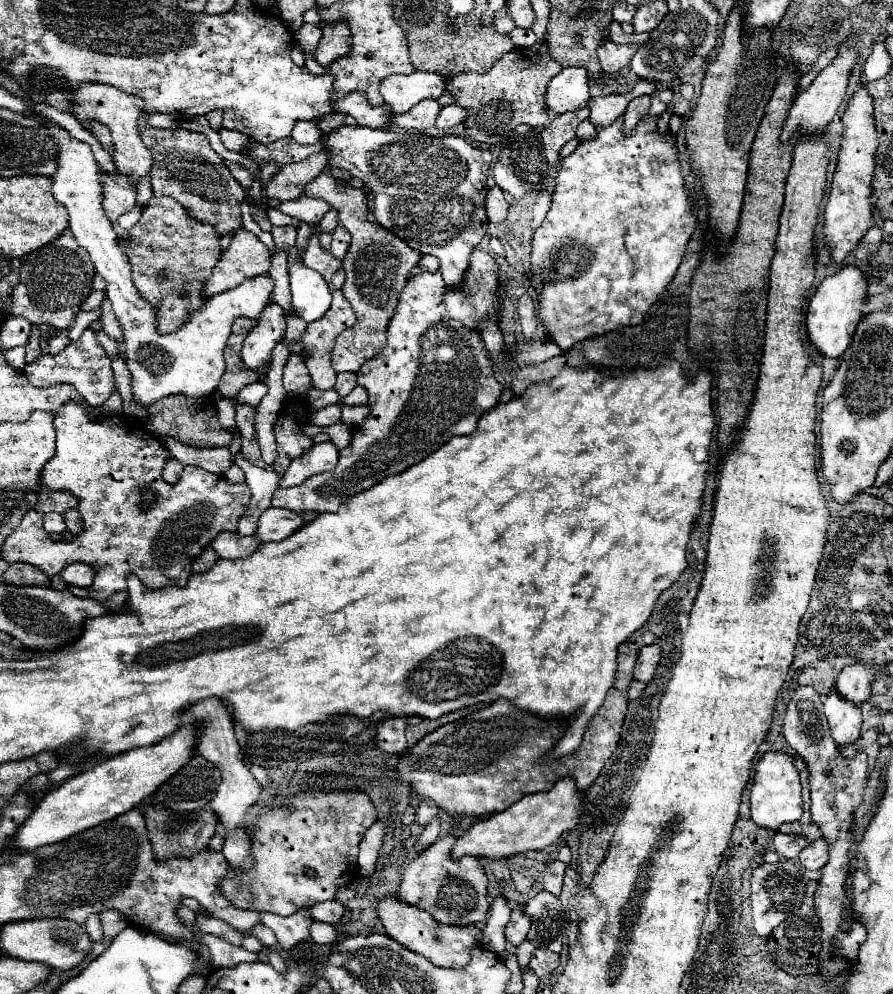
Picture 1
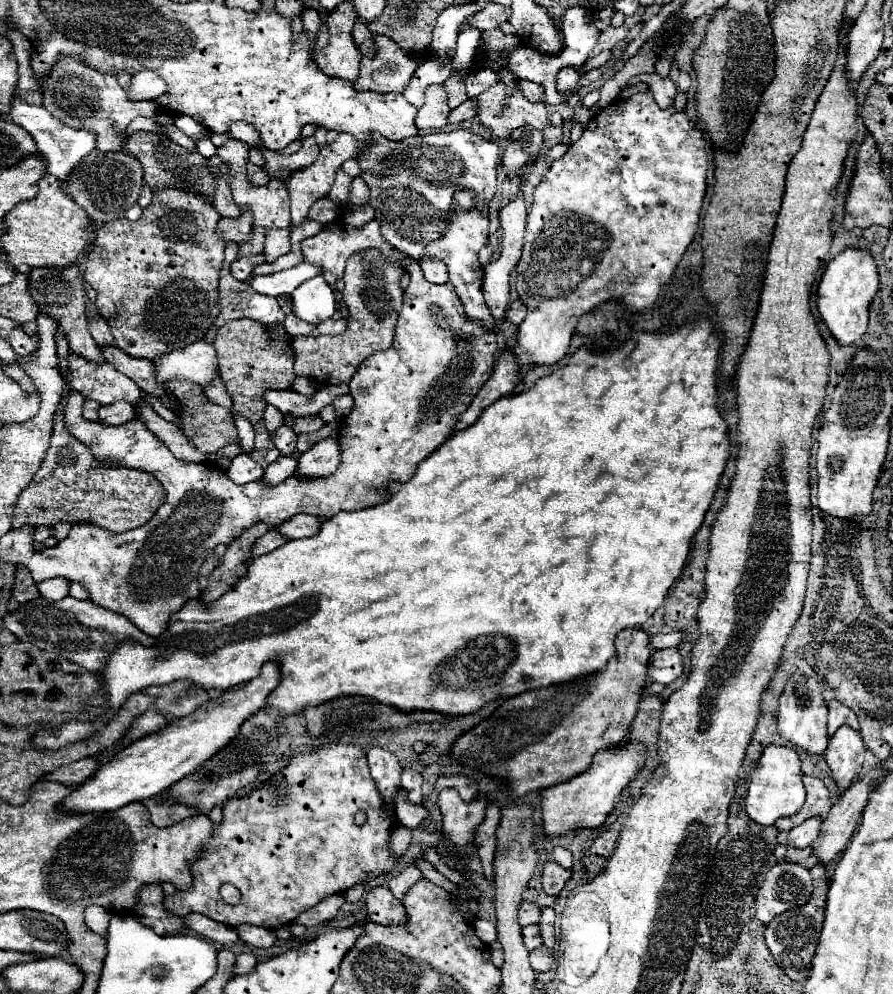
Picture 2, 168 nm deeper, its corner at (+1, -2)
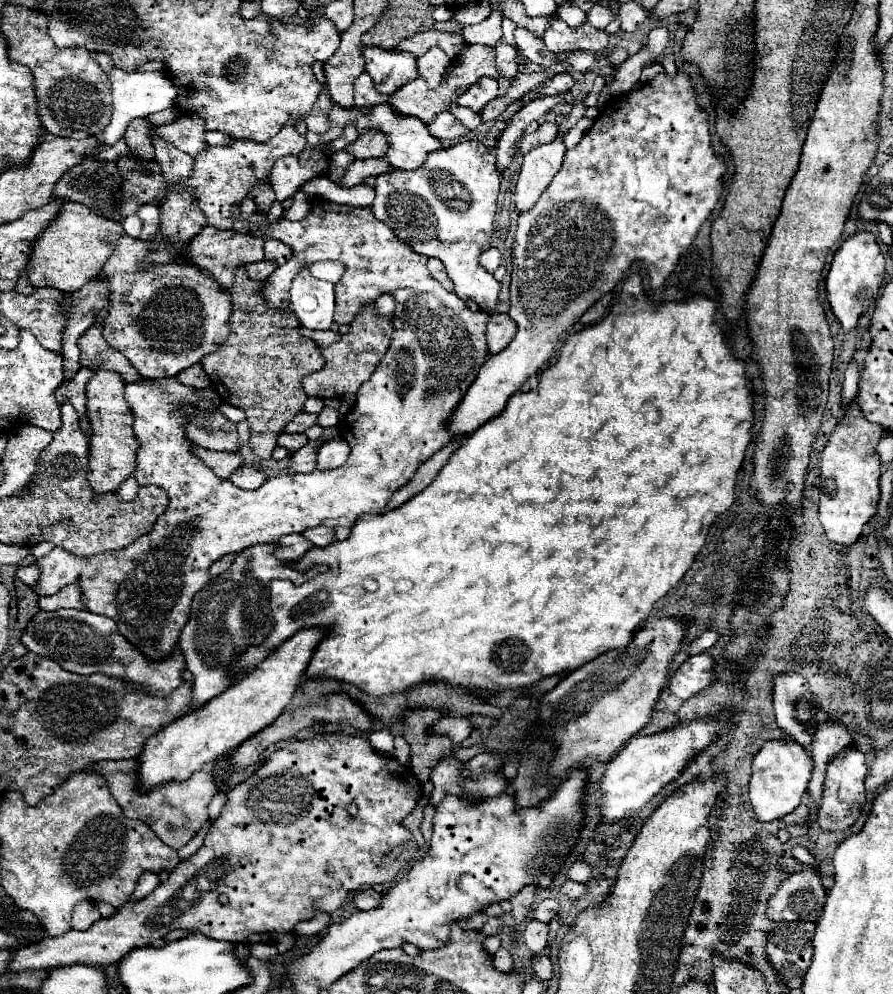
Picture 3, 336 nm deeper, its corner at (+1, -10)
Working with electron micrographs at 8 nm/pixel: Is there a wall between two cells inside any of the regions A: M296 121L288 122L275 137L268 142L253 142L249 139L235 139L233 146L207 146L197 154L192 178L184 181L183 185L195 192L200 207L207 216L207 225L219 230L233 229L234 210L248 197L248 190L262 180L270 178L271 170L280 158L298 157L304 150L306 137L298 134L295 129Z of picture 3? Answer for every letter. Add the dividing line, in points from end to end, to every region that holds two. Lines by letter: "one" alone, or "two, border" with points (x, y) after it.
A: one

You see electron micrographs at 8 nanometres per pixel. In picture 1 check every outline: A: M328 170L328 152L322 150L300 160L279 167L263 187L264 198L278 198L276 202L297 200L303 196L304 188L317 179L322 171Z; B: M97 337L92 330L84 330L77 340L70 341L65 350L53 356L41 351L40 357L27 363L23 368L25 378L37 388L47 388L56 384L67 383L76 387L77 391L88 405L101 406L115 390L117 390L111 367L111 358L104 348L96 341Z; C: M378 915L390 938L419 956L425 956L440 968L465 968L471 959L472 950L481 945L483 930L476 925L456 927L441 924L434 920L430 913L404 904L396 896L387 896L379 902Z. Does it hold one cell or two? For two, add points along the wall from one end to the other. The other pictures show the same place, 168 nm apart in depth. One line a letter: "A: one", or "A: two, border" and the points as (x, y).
A: one
B: one
C: one

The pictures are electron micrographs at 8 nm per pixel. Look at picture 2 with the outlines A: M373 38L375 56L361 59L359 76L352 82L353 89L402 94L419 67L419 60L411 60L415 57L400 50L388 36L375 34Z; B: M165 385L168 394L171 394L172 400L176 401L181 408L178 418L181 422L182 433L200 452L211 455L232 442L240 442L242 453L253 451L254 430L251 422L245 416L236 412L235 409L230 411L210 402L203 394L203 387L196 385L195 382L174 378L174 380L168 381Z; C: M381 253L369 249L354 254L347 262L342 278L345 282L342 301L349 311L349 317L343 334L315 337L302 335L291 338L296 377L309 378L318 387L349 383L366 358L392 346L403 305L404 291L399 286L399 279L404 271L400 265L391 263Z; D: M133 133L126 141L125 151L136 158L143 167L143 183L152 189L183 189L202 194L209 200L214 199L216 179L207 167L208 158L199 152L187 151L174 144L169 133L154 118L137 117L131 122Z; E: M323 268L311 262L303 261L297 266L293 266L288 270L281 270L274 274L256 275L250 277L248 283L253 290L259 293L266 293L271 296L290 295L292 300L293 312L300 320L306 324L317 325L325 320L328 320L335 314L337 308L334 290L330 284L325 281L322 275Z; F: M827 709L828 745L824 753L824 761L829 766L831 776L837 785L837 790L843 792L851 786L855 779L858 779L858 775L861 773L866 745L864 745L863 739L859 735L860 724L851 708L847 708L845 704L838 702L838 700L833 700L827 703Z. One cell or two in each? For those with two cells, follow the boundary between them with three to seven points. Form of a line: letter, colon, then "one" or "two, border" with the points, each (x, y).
A: one
B: two, border (232, 411), (231, 416), (240, 441)
C: one
D: two, border (133, 133), (137, 130), (145, 130), (158, 132), (167, 137)
E: two, border (321, 275), (314, 275), (305, 280), (289, 294)
F: two, border (857, 731), (848, 725), (841, 725), (829, 739)

